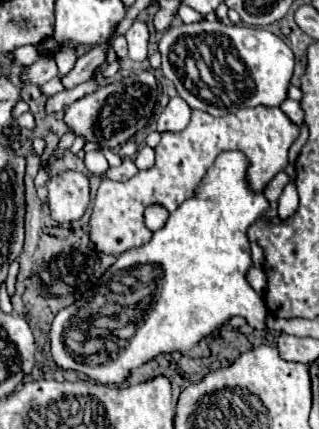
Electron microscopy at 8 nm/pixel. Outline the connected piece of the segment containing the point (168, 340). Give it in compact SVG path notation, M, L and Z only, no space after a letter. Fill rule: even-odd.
M238 150L222 152L212 168L204 174L192 198L180 204L168 218L166 226L152 234L152 240L118 256L108 272L120 272L140 264L160 264L162 278L152 310L144 316L136 334L126 342L114 360L95 366L76 362L64 344L64 332L79 310L78 303L63 308L55 316L50 330L52 356L60 368L72 368L102 384L120 384L132 368L146 364L164 352L188 352L202 338L226 324L232 316L244 316L250 326L262 330L266 308L262 298L246 280L252 268L248 228L266 214L270 202L262 192L248 188L248 160Z

